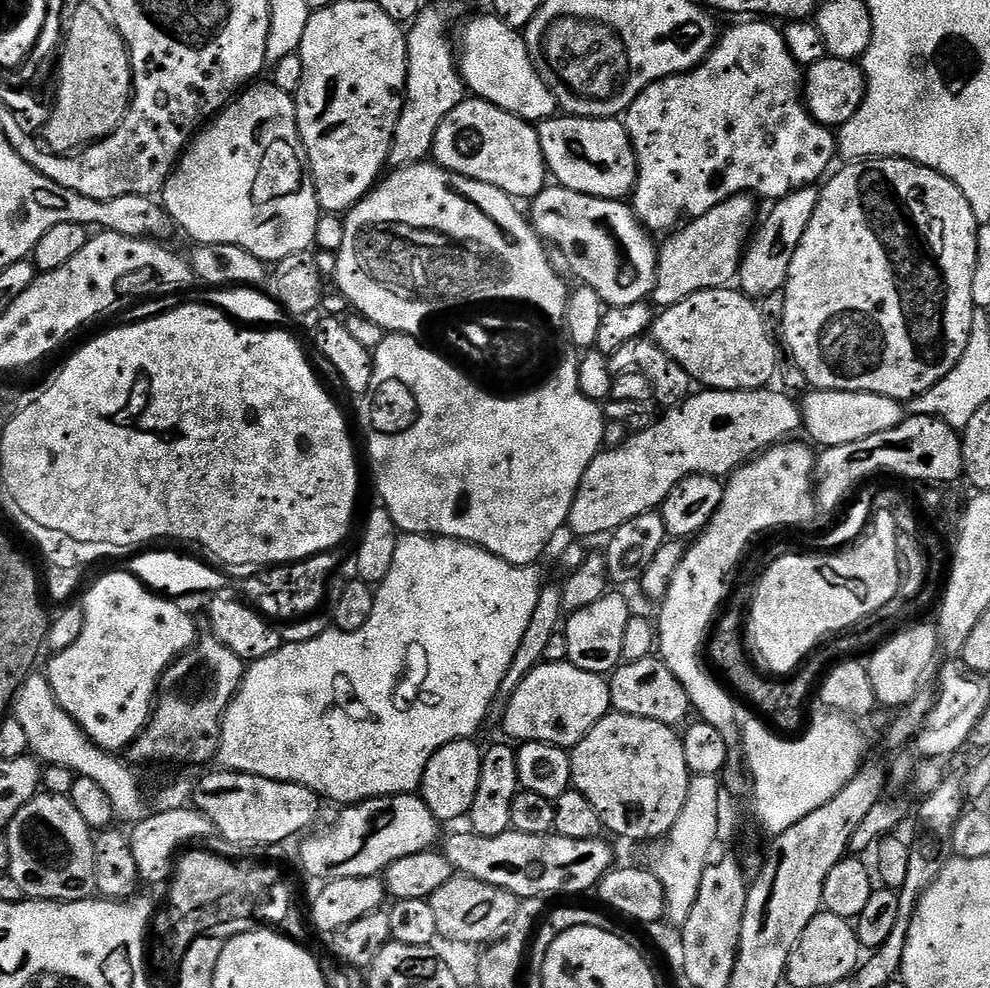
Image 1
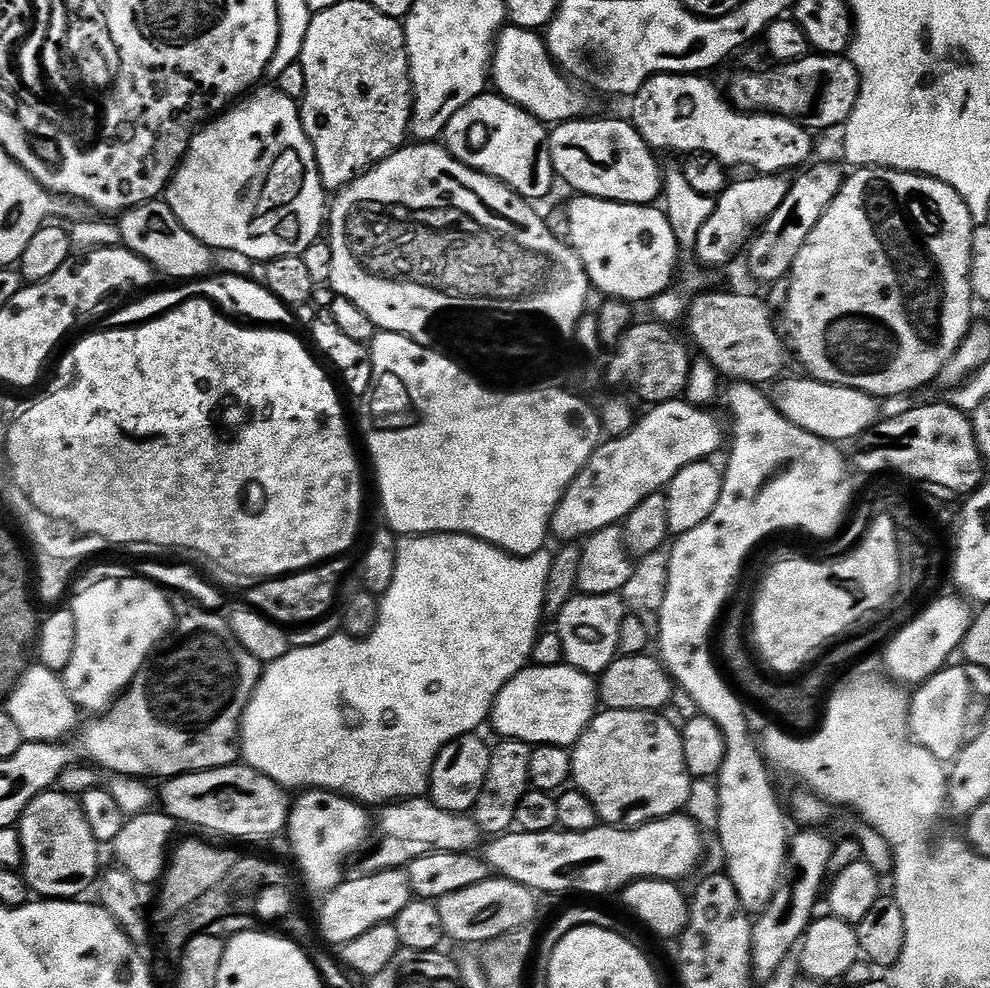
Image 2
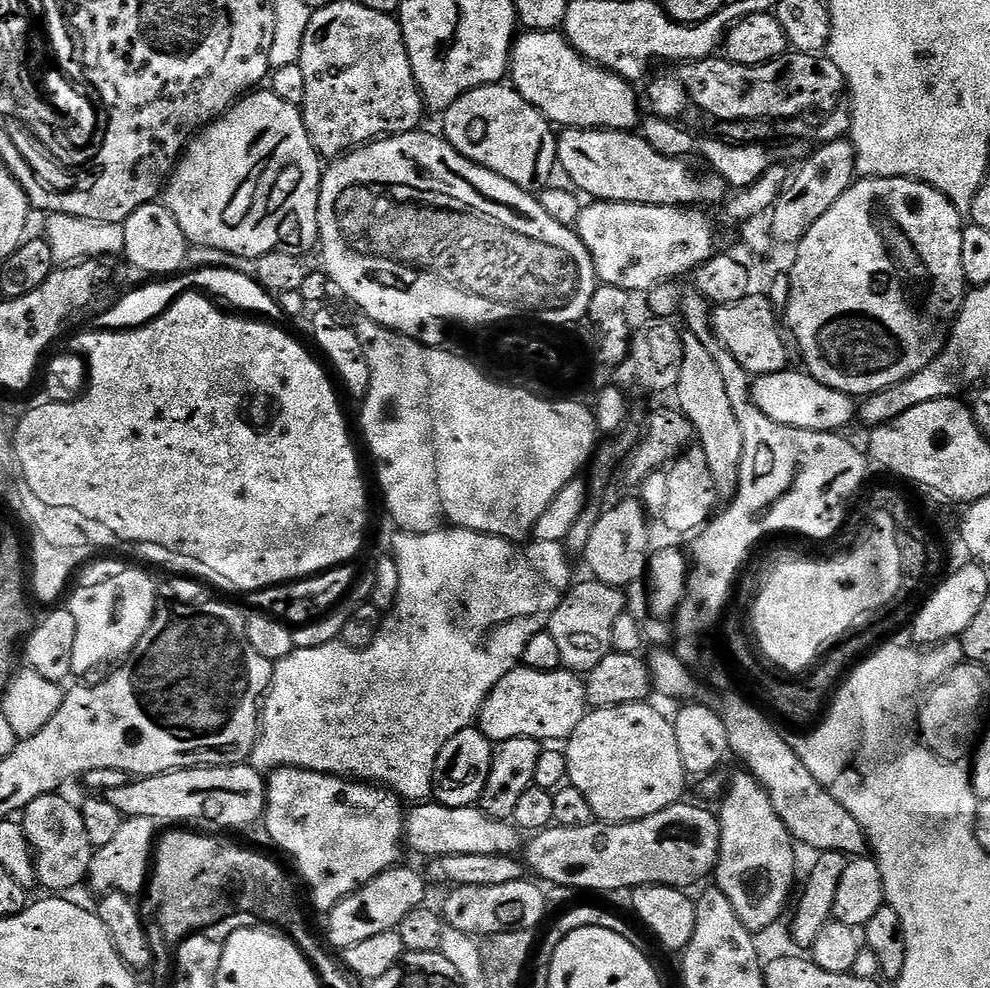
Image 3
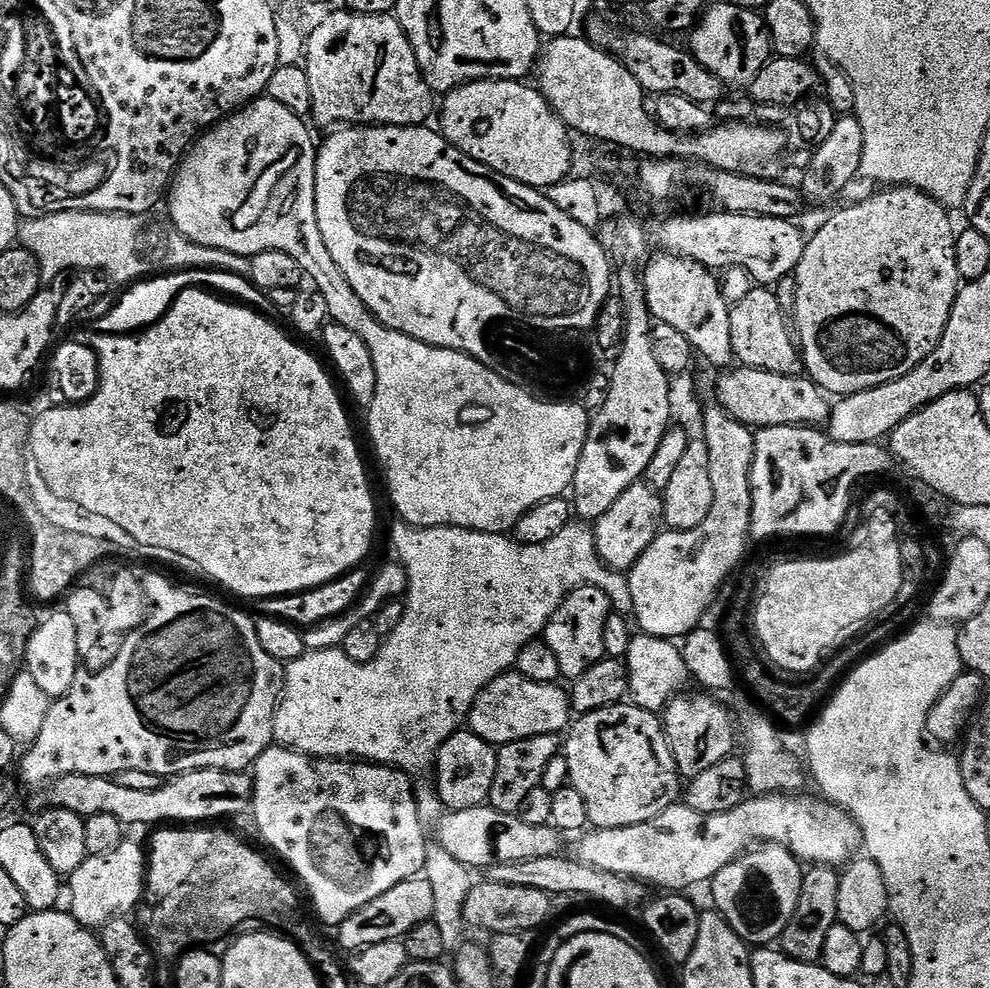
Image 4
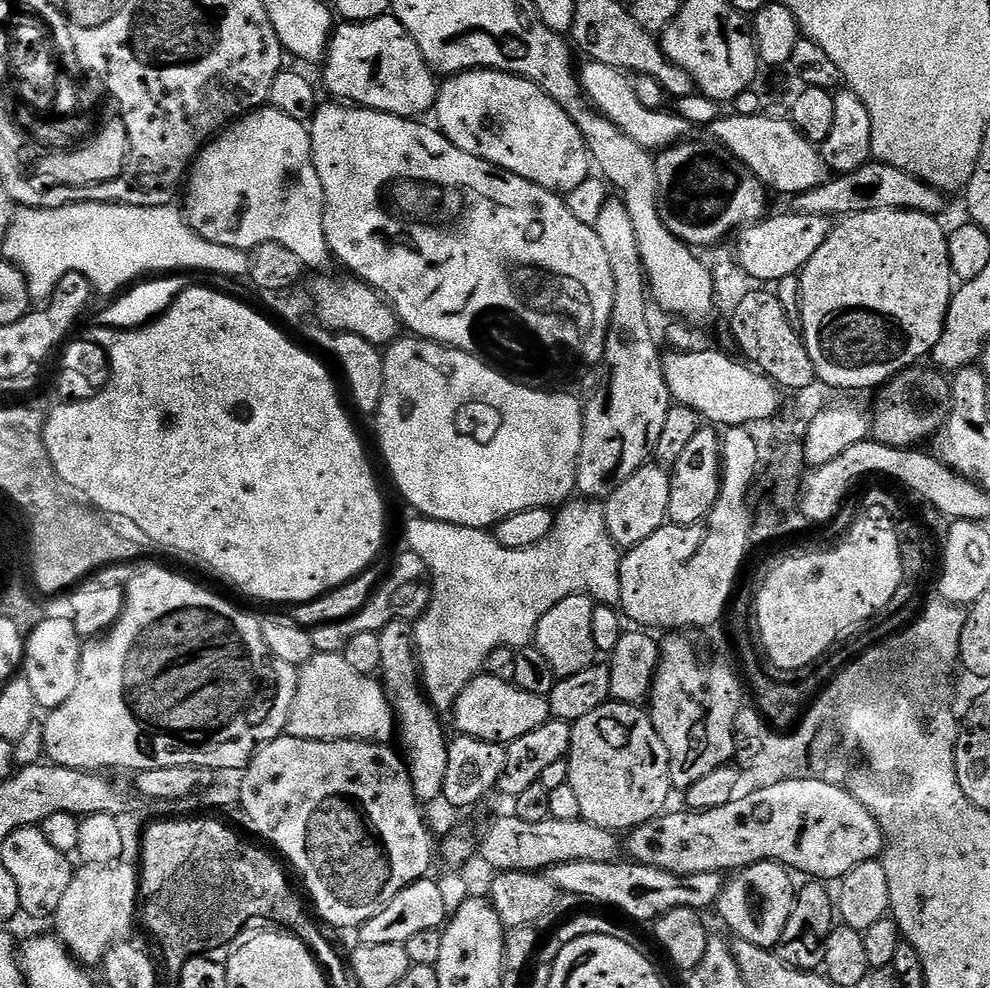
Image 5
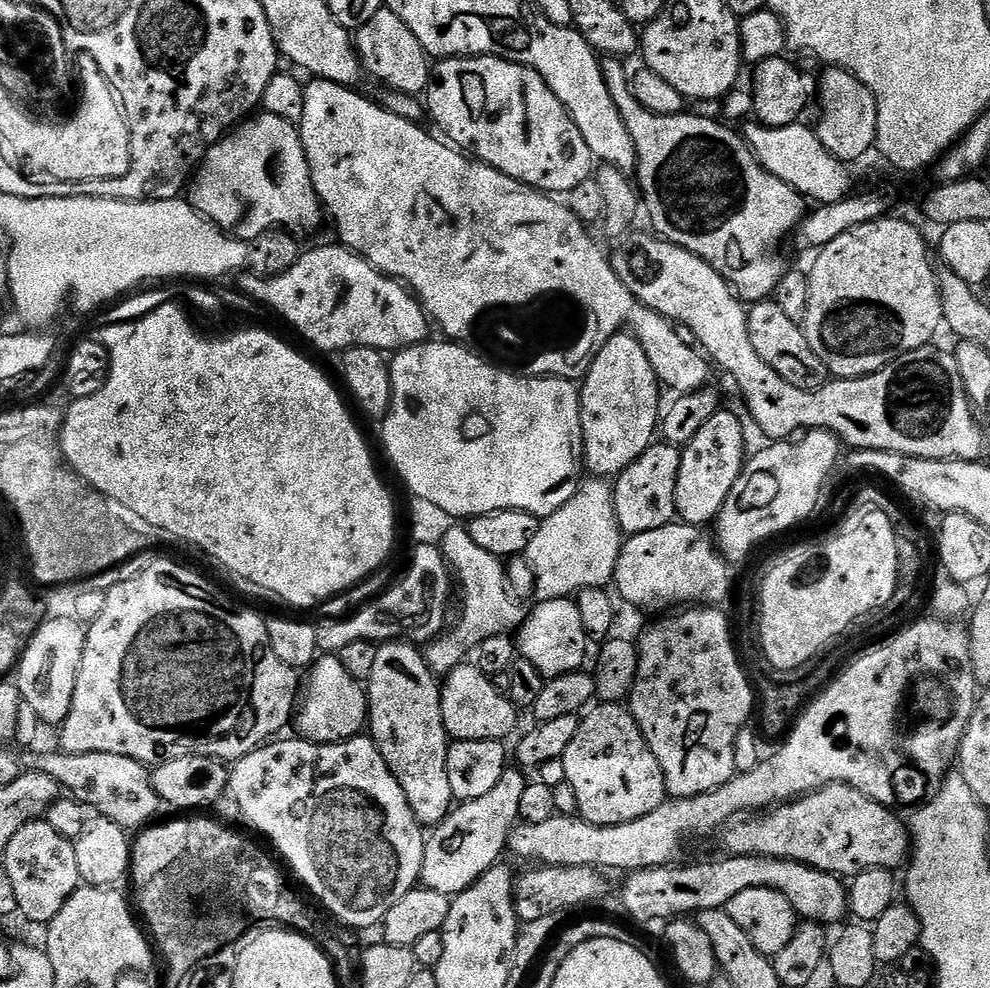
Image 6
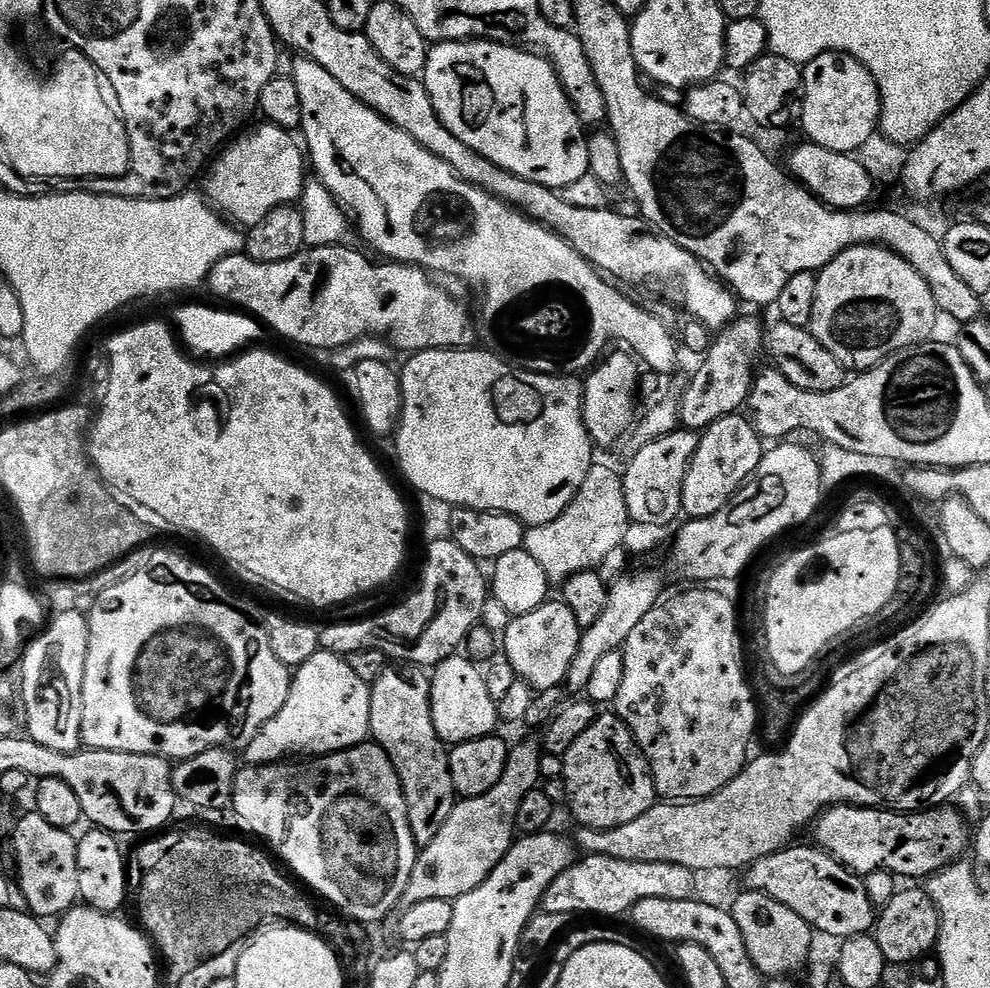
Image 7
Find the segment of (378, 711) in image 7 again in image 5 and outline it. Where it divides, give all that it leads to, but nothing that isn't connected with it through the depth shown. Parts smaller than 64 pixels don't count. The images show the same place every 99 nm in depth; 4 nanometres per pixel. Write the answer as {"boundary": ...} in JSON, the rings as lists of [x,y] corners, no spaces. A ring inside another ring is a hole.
{"boundary":[[[395,620],[390,622],[379,634],[382,642],[382,666],[380,667],[379,675],[382,677],[382,683],[388,693],[388,699],[392,702],[394,728],[398,733],[398,740],[400,736],[399,751],[404,757],[404,763],[408,766],[408,773],[412,779],[416,799],[421,802],[436,800],[443,797],[444,794],[450,736],[444,733],[444,724],[440,721],[441,713],[437,711],[432,701],[429,700],[427,691],[422,683],[420,661],[416,655],[414,636],[410,631],[409,621]]]}

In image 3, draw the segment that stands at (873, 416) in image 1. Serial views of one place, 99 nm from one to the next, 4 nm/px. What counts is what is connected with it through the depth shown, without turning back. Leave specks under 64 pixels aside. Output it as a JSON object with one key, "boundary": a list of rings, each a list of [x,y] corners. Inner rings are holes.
{"boundary":[[[792,371],[775,372],[753,379],[752,397],[758,408],[762,410],[762,414],[766,414],[766,418],[774,418],[774,422],[782,426],[835,433],[844,430],[840,428],[846,427],[851,422],[852,416],[854,420],[858,408],[853,397],[818,382],[814,377],[809,376],[807,371]]]}

